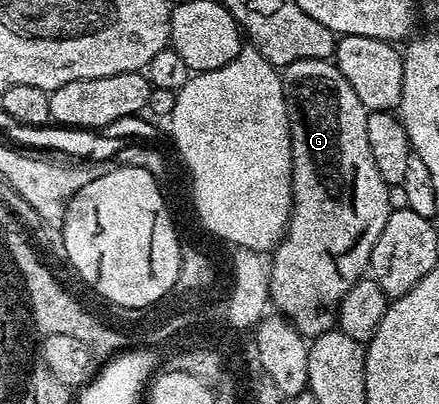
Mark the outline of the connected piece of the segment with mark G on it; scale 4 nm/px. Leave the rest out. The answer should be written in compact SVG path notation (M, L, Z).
M324 59L296 61L290 66L283 67L282 88L284 99L288 109L290 120L290 148L292 149L292 212L288 215L288 226L284 230L284 237L276 243L271 251L270 265L268 266L268 297L273 307L277 306L279 313L287 318L296 329L305 336L324 334L327 330L333 329L336 308L339 306L342 296L350 292L350 288L359 280L365 277L368 270L368 261L374 252L374 244L378 244L378 236L382 236L382 228L386 228L386 220L393 208L388 199L389 186L382 180L378 173L378 167L374 165L374 156L370 156L370 140L366 140L366 120L370 111L358 100L354 88L342 76L342 72L335 66L335 63Z

